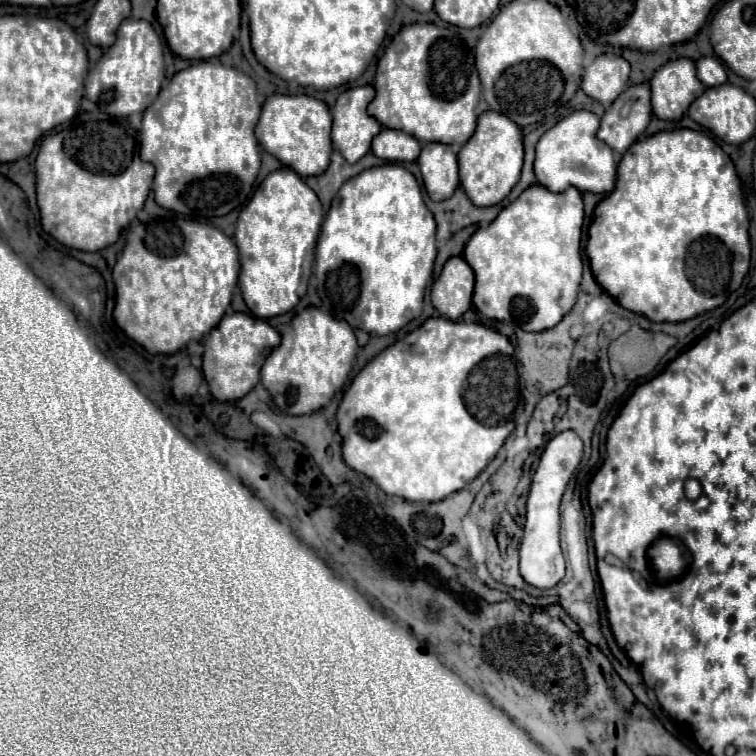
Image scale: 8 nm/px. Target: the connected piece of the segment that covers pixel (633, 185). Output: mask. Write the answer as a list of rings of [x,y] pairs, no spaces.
[[[675,129],[675,131],[661,131],[655,133],[643,141],[633,143],[621,157],[619,169],[617,169],[617,183],[613,193],[609,193],[593,213],[593,223],[589,227],[589,239],[587,239],[587,257],[591,261],[591,271],[597,279],[597,283],[625,309],[633,313],[641,313],[649,317],[651,321],[685,321],[695,315],[701,315],[709,309],[719,307],[727,301],[727,297],[739,289],[743,277],[749,271],[749,215],[741,193],[741,180],[735,173],[733,161],[723,153],[723,149],[705,133],[693,131],[693,129]]]

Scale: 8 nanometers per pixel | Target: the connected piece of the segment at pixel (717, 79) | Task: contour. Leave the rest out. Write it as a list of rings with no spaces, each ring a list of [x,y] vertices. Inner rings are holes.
[[[701,57],[697,61],[697,75],[699,75],[699,79],[703,79],[703,83],[707,87],[727,83],[727,73],[725,73],[723,65],[719,63],[719,59],[715,59],[715,57]]]

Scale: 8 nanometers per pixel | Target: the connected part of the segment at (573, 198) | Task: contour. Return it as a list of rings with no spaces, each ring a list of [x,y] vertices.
[[[543,185],[527,187],[513,203],[499,211],[491,225],[477,231],[465,245],[463,257],[475,271],[473,305],[479,313],[497,321],[517,323],[525,331],[543,331],[555,327],[577,299],[581,283],[581,227],[583,227],[583,199],[581,191],[569,187],[563,193],[553,193]]]

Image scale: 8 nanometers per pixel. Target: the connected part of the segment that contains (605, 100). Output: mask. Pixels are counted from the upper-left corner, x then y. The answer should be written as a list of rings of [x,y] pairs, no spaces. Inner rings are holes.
[[[599,55],[583,73],[583,91],[603,103],[605,107],[611,105],[619,91],[627,87],[629,81],[629,61],[623,57],[609,57]]]

